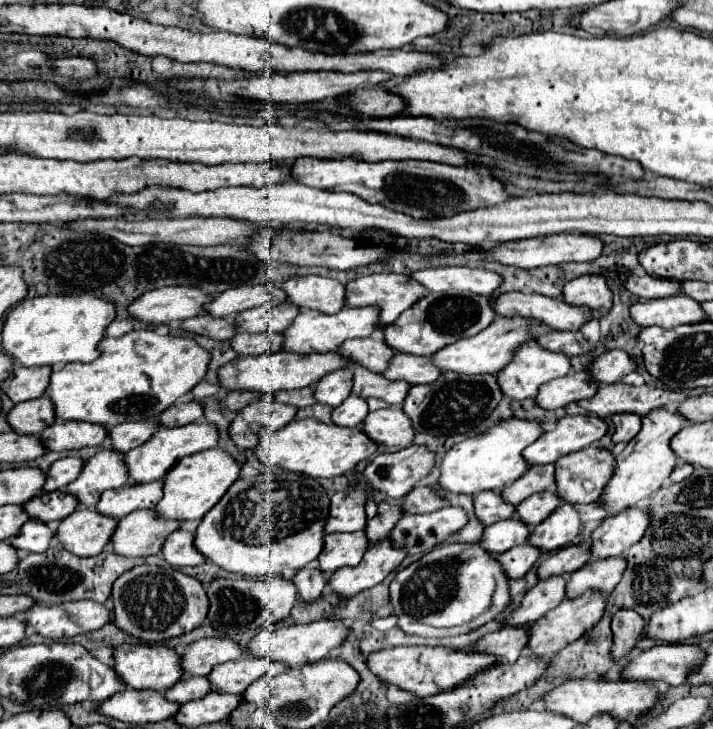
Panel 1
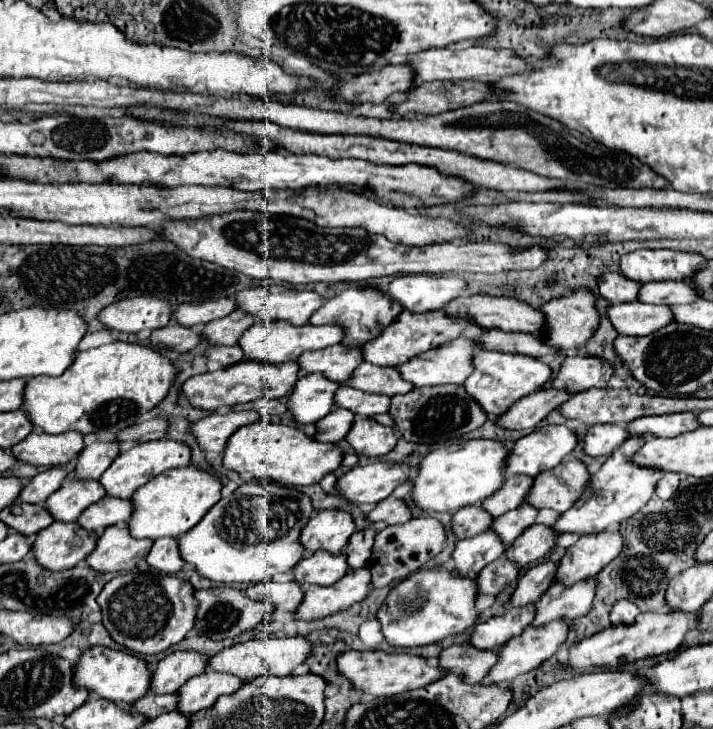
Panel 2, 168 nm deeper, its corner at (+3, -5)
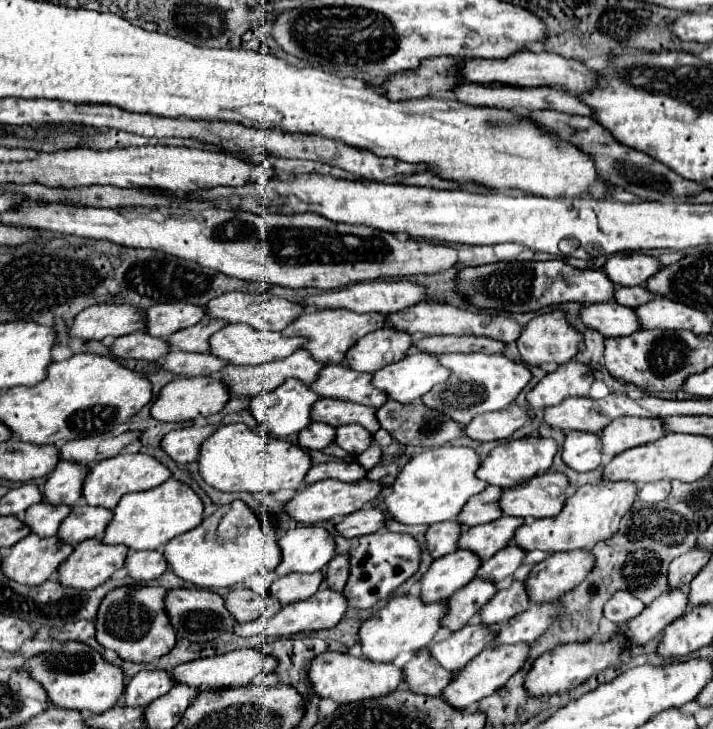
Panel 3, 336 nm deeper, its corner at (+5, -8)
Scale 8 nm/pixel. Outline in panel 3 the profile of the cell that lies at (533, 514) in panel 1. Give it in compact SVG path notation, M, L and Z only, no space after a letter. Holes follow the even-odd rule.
M503 516L501 520L493 520L489 524L465 528L459 538L459 548L473 550L475 554L481 556L481 560L487 560L501 548L509 546L511 538L515 536L515 530L523 524L525 524L523 518Z

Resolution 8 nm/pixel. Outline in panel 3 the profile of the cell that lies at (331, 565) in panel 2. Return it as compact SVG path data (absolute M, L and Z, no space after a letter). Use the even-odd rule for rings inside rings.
M313 572L313 574L287 574L281 576L273 582L269 596L279 600L283 606L297 602L297 600L305 600L311 594L317 592L319 584L323 582L323 572Z

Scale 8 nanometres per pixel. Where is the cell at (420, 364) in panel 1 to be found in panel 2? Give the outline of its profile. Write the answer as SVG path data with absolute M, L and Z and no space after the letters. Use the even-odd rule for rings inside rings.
M363 361L351 373L351 377L341 385L355 387L355 389L361 389L365 393L387 395L387 397L393 397L393 395L399 395L399 393L405 393L405 391L413 389L413 387L409 387L409 383L405 383L401 379L401 375L397 375L395 367L383 367L381 369L381 367L373 367L367 361Z

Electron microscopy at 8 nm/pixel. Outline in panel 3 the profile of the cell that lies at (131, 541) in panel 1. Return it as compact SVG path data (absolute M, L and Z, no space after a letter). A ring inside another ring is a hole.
M99 540L79 542L73 554L59 566L59 582L63 586L93 590L123 566L129 550L123 546L103 546Z

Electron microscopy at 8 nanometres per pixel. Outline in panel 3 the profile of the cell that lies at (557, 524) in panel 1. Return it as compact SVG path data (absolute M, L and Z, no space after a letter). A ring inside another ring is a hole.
M511 542L507 548L499 550L495 556L485 560L481 564L477 576L485 578L485 580L499 582L499 580L511 576L523 564L525 556L527 556L527 552L521 546L515 546L515 542Z

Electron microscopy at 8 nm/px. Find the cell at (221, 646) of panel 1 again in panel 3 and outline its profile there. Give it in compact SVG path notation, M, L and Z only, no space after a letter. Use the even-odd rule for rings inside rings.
M143 670L131 678L131 682L125 688L123 702L127 706L149 706L159 696L167 694L175 686L175 678L171 678L171 672L161 670Z

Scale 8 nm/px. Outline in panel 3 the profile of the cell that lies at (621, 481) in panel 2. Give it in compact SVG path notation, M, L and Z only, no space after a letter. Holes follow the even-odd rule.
M601 480L599 484L585 484L581 486L567 502L565 508L555 518L541 518L533 520L533 524L523 524L515 532L515 542L525 550L577 550L587 548L591 542L599 542L611 538L619 528L621 518L631 510L639 488L631 482L607 482Z

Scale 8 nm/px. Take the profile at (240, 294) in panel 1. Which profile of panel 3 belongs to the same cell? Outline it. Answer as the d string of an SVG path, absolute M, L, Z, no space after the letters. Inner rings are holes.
M187 302L157 304L147 310L147 332L157 338L169 338L177 330L195 326L203 316L201 306L191 306Z

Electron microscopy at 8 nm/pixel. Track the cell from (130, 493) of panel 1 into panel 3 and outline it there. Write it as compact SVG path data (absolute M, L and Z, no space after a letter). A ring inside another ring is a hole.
M73 506L71 514L63 520L57 536L67 544L79 544L89 538L97 538L111 522L111 510L95 506Z

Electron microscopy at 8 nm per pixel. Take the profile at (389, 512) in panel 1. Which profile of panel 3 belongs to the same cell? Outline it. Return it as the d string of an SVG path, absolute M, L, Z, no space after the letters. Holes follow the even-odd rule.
M349 552L345 554L337 554L329 564L327 564L327 574L325 580L329 582L329 586L333 590L343 590L343 586L347 584L347 570L349 570Z

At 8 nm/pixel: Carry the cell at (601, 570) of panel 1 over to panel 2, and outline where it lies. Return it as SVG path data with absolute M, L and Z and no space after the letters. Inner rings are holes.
M581 581L571 587L553 583L535 603L535 619L531 621L531 627L541 627L557 619L573 621L587 615L595 595L593 583L595 581Z

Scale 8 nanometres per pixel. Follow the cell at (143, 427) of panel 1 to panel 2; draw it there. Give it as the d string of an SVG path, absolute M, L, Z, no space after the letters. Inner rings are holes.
M97 441L89 447L83 447L77 463L75 463L75 479L77 481L95 481L101 477L101 471L105 471L105 467L109 467L109 463L115 459L115 455L119 453L119 443L113 441Z

